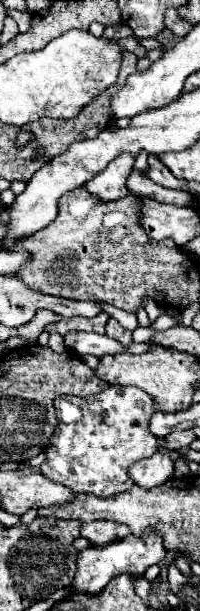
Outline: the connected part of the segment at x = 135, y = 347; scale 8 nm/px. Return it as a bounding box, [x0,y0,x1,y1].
[64,331,154,357]

